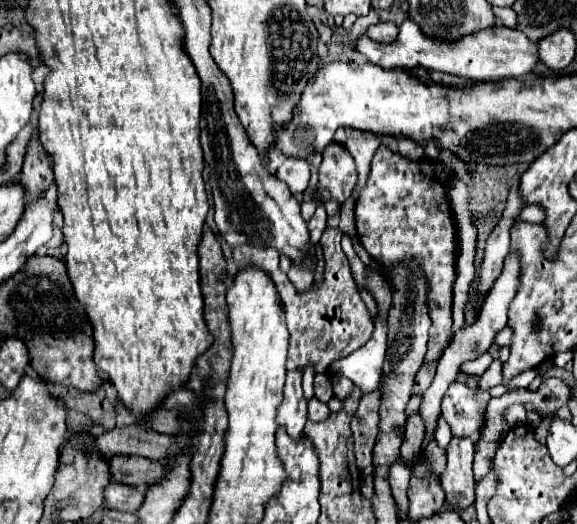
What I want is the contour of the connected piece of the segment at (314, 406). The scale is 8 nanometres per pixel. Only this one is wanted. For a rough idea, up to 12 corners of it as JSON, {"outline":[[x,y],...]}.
{"outline":[[317,397],[308,401],[308,419],[323,421],[329,415],[327,403]]}

